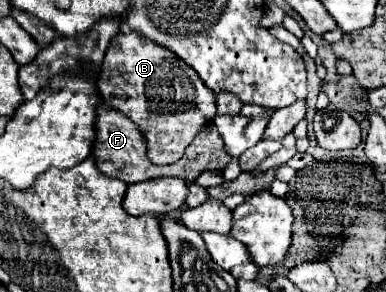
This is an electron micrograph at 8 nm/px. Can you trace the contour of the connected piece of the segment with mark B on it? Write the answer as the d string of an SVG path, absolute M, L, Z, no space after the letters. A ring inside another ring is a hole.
M119 32L101 62L99 92L105 104L131 118L147 138L147 154L155 164L171 164L181 158L197 130L215 116L215 94L169 48L143 38L137 32Z

